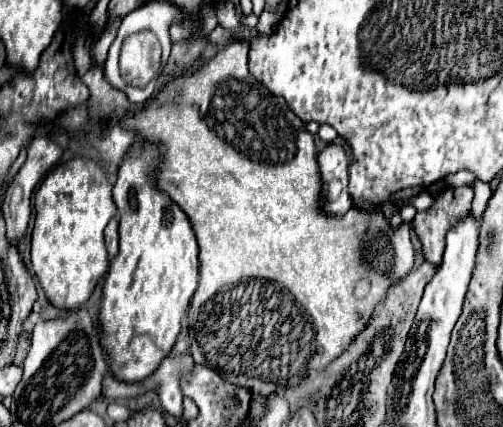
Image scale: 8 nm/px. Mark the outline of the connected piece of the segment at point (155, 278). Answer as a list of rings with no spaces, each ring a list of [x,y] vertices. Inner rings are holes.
[[[135,141],[135,145],[123,157],[123,163],[119,167],[119,179],[113,187],[113,199],[121,219],[119,253],[109,265],[97,325],[101,331],[101,347],[109,357],[109,373],[117,381],[125,383],[137,383],[147,379],[151,371],[155,371],[161,361],[171,353],[181,329],[181,317],[187,313],[199,281],[199,247],[193,227],[187,215],[179,209],[179,205],[163,195],[151,181],[151,171],[157,167],[159,155],[159,145]]]

